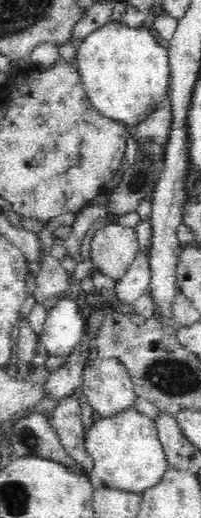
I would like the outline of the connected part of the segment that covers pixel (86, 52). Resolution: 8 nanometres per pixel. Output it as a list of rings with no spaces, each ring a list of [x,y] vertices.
[[[110,20],[97,30],[93,30],[89,36],[76,46],[75,68],[79,73],[79,78],[91,99],[93,106],[113,120],[120,120],[128,126],[137,125],[151,110],[157,100],[161,100],[168,94],[167,82],[170,80],[168,51],[157,42],[157,38],[149,31],[149,26],[142,28],[132,27],[121,20]]]

